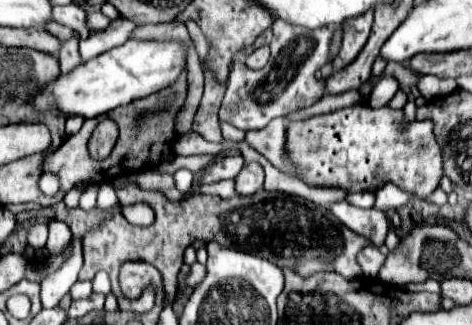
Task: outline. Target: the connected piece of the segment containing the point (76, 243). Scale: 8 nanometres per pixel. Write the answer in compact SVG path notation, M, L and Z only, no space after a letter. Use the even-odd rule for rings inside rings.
M71 237L71 253L67 261L61 265L61 269L45 281L41 281L41 301L43 307L55 307L63 299L63 295L69 293L71 285L77 281L79 269L83 265L83 255L81 255L81 239Z

